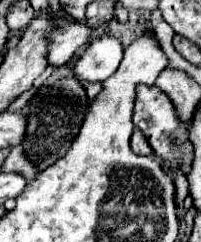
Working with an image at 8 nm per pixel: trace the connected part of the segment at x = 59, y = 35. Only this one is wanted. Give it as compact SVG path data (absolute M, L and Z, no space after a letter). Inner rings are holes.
M74 21L66 27L60 27L50 35L50 49L48 49L48 61L52 65L64 65L68 63L74 53L88 43L92 35L92 29L82 21Z

